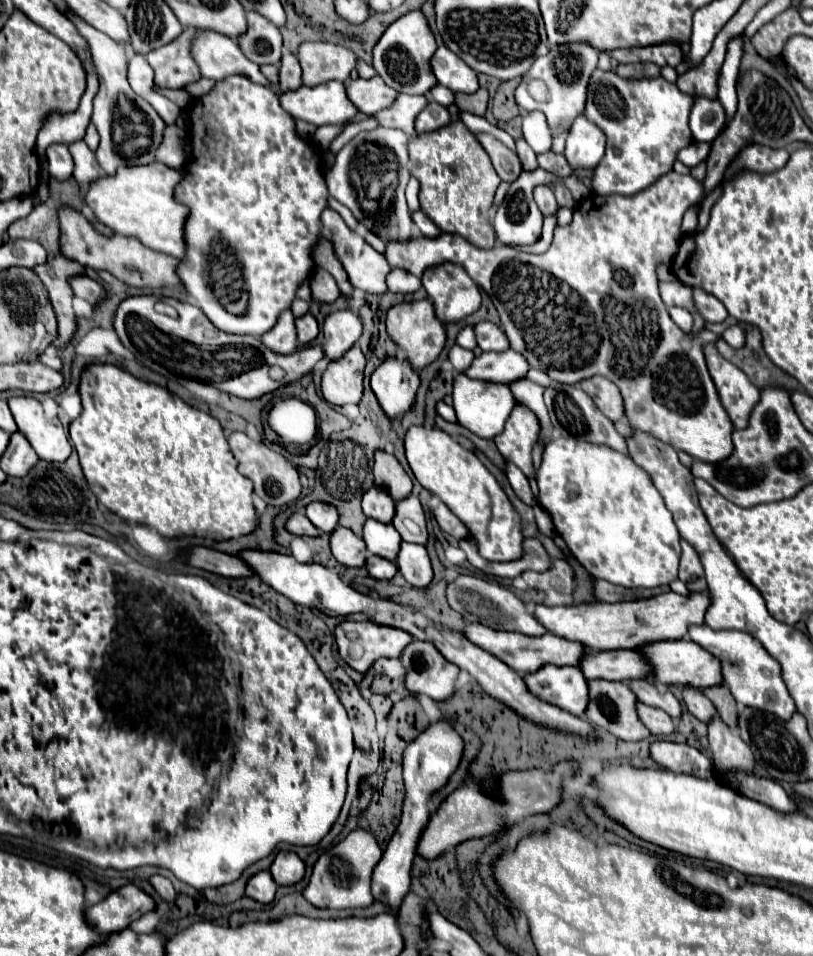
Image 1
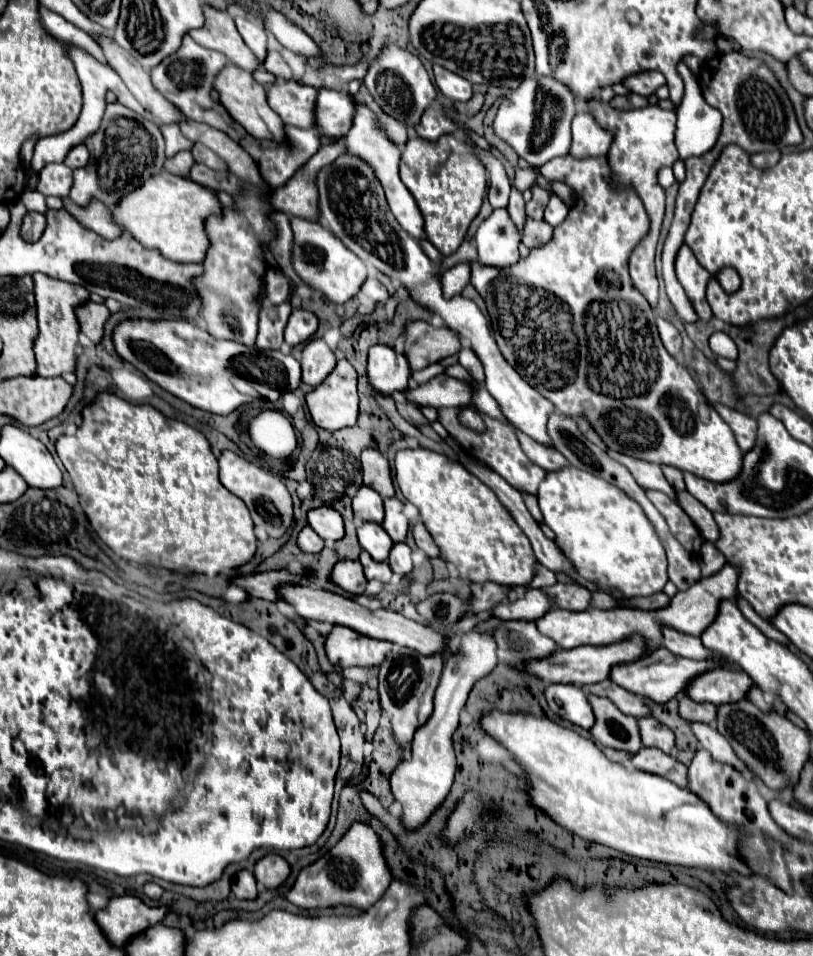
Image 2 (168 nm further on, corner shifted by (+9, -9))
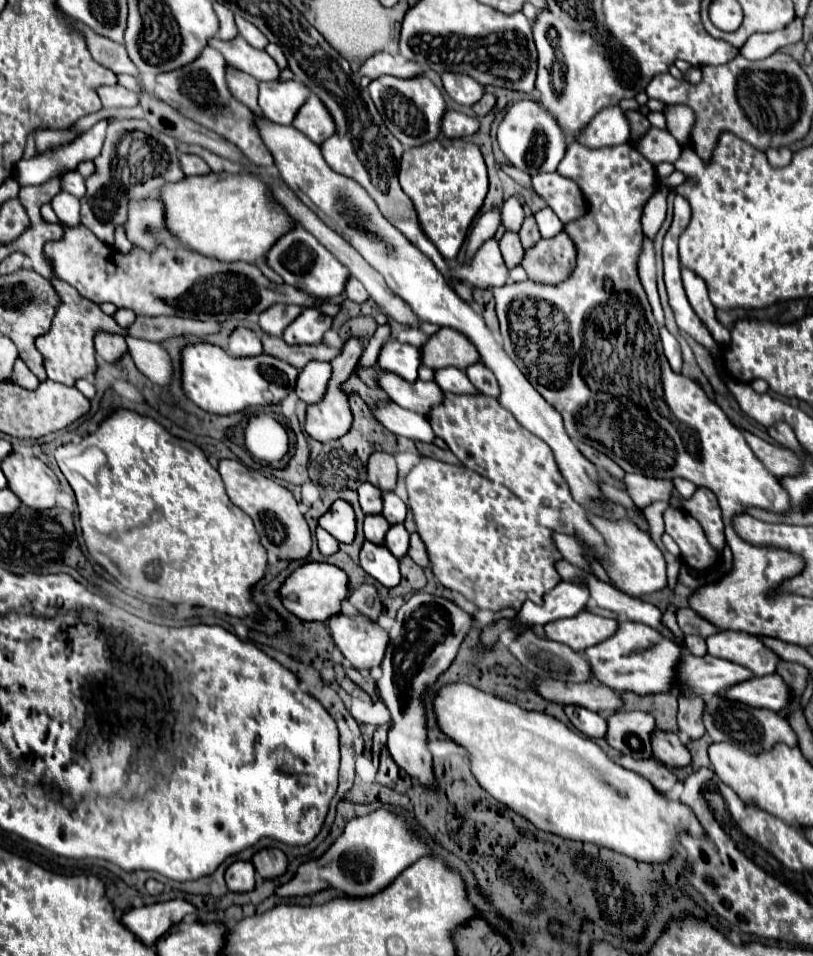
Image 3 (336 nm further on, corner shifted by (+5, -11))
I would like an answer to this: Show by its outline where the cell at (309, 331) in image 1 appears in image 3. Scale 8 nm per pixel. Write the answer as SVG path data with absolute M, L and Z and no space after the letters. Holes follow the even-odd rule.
M305 308L289 328L283 332L287 344L319 344L323 334L331 328L331 316L321 314L315 308Z

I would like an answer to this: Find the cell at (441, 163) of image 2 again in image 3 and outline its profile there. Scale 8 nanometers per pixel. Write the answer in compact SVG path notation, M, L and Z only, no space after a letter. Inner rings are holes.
M439 136L423 146L403 152L399 182L403 192L415 204L423 232L445 260L453 260L487 196L487 166L481 150L471 142Z

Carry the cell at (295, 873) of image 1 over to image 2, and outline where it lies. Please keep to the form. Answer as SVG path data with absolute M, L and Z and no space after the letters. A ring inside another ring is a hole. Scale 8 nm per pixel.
M275 852L263 856L261 860L257 860L255 864L255 878L265 884L267 888L277 888L285 882L285 878L289 876L289 864Z

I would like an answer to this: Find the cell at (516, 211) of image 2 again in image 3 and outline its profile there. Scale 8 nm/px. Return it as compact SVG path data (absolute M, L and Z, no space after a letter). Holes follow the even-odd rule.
M507 230L505 236L499 240L499 244L501 244L501 252L503 252L503 260L505 260L507 268L517 266L523 258L523 246L521 246L519 232Z

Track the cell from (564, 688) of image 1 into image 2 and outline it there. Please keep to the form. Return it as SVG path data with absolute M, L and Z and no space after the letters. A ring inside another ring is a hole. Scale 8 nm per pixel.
M551 684L545 690L545 698L549 708L569 720L575 726L581 726L585 730L589 730L595 724L595 716L593 710L589 706L589 702L585 700L585 694L579 686L571 686L571 684Z

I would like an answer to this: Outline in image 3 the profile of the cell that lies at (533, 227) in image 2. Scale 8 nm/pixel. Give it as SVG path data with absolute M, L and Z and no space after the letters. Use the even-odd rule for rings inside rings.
M565 232L553 238L541 238L535 246L525 250L523 268L529 278L557 284L571 274L575 268L575 246Z

